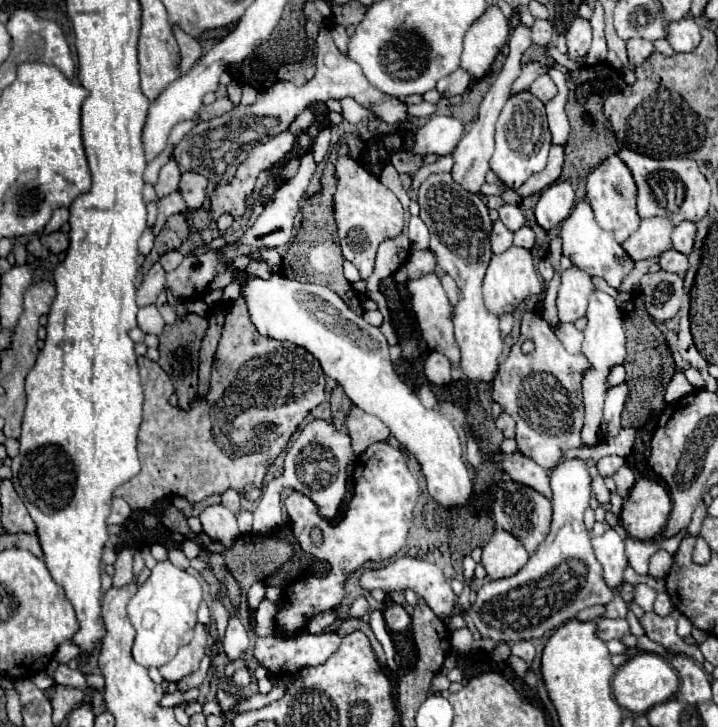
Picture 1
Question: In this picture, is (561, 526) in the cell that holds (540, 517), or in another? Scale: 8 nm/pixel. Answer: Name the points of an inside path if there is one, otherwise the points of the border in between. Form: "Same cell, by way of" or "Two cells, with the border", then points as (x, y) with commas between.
Two cells, with the border (529, 553), (537, 551), (537, 547), (546, 539), (546, 536), (550, 531), (551, 521), (553, 518), (553, 506), (551, 499)

